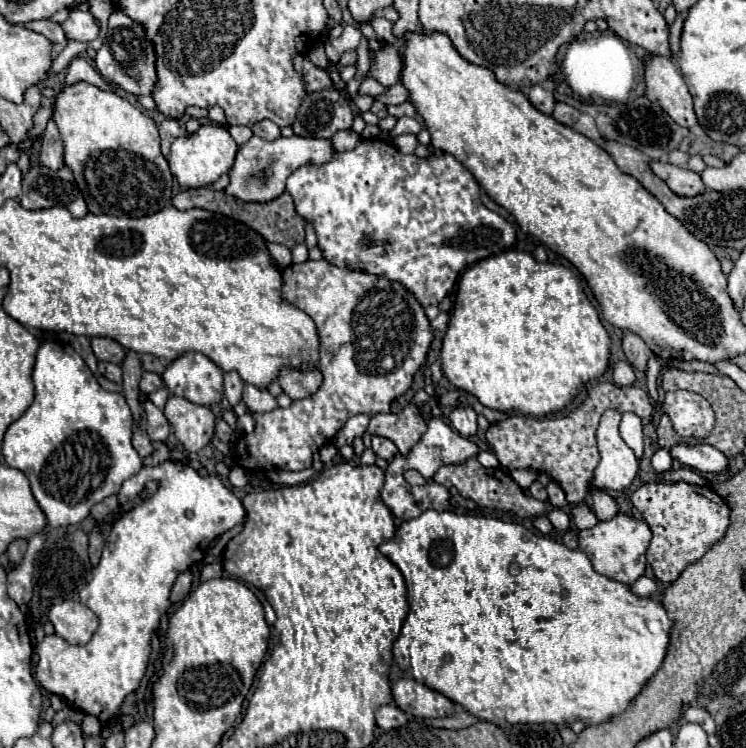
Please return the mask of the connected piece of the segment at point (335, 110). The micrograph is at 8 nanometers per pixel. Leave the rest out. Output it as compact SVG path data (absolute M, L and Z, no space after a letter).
M332 87L316 93L306 93L298 109L298 119L292 123L294 135L330 139L340 129L350 129L352 109L346 99Z

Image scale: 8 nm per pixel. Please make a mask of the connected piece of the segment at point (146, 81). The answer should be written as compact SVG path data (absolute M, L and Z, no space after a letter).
M114 11L110 15L108 27L106 27L106 39L102 49L96 53L96 69L104 79L110 83L116 83L124 91L132 95L150 95L156 83L156 69L154 69L154 49L152 43L146 39L144 27L130 17L126 17L120 11Z

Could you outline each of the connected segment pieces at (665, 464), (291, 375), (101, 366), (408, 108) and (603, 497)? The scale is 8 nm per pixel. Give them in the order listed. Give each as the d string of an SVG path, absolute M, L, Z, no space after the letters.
M656 449L650 463L652 463L652 469L658 471L658 473L664 473L664 471L672 469L672 457L666 449Z
M282 367L278 375L278 383L284 389L284 393L290 395L290 399L302 399L312 395L320 387L322 379L318 369L296 371L296 367Z
M100 361L98 363L98 371L106 377L106 379L110 379L110 381L114 381L114 383L122 383L122 369L120 369L120 365L116 365L116 363L104 363L104 361Z
M402 103L402 105L396 105L396 107L388 107L390 109L390 113L394 115L394 117L418 117L416 115L416 111L414 111L414 107L412 107L412 103Z
M598 491L598 495L594 495L594 505L592 507L594 507L594 513L596 513L598 521L608 521L618 513L616 501L608 493L602 493L602 491Z

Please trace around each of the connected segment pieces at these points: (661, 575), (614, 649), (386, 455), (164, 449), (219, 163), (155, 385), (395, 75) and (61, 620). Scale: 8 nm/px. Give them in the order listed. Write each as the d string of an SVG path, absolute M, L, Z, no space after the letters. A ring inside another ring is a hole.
M654 481L640 485L632 497L634 507L642 513L652 529L652 541L646 551L646 561L652 567L656 579L666 583L674 581L684 565L700 559L706 549L724 535L728 527L728 505L706 485L700 487L684 481Z
M424 511L420 517L404 521L396 535L380 545L380 551L402 571L406 589L408 589L408 605L410 611L402 625L400 637L394 643L394 659L398 667L408 673L410 677L418 679L418 683L442 691L452 703L466 709L476 719L494 723L504 727L506 723L554 723L554 725L570 725L574 721L582 721L584 725L598 725L608 721L612 715L622 713L628 703L638 695L642 685L658 671L668 647L668 633L672 621L668 619L664 607L654 599L640 599L636 597L628 585L598 575L588 559L586 553L578 549L568 549L554 539L540 537L518 523L504 523L492 517L478 517L478 515L458 515L454 511ZM518 561L520 573L510 575L508 565Z
M378 435L372 437L372 449L374 449L374 453L376 453L378 457L382 457L382 459L386 459L386 461L390 461L390 459L398 453L398 447L396 447L390 439L378 437Z
M161 445L157 450L155 450L150 457L144 459L146 465L158 465L170 458L170 449L165 445Z
M202 123L196 133L174 139L172 153L170 153L170 171L182 187L206 187L214 183L222 173L230 171L236 151L238 145L224 125Z
M144 373L142 379L140 379L140 391L142 393L152 393L152 391L158 391L162 387L162 377L156 375L156 373Z
M382 43L382 47L370 55L368 77L384 87L391 87L400 81L400 69L402 69L402 59L400 59L400 49L396 45Z
M62 601L48 613L56 635L72 645L86 645L98 629L98 617L80 601Z

